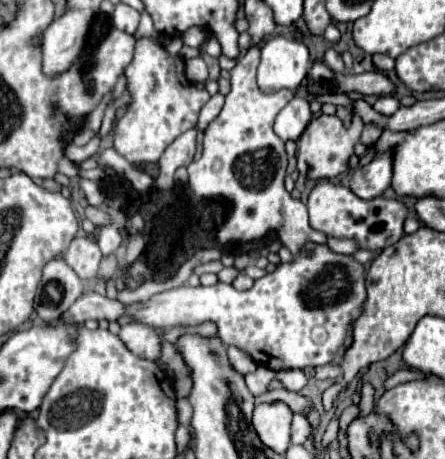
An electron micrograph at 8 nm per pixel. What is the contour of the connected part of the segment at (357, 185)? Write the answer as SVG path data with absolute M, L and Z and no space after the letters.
M382 154L354 172L354 176L350 178L350 190L362 200L372 200L390 186L390 180L392 180L392 154Z

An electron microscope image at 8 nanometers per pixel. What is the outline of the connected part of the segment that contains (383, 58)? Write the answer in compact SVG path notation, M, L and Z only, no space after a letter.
M374 54L372 56L372 62L374 62L374 66L380 72L390 72L394 68L394 60L390 56L386 56L386 54Z

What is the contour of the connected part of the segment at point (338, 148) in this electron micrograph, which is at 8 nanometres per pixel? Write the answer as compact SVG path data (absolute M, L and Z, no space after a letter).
M320 114L316 118L310 120L310 124L306 126L304 134L298 138L298 150L296 150L296 160L298 160L298 170L300 174L308 176L308 178L314 178L314 180L328 180L328 178L334 178L342 172L348 170L348 160L354 152L354 146L356 142L360 140L360 132L364 128L364 122L354 116L352 118L352 126L350 128L344 128L344 124L340 122L340 118L336 116L326 116L326 114Z

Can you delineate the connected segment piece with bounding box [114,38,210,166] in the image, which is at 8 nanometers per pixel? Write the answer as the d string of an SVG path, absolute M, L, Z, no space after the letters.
M140 38L136 42L134 58L126 68L126 84L130 84L132 104L114 126L114 148L132 166L158 162L168 144L196 126L198 112L210 98L208 90L200 90L188 82L184 60L168 54L162 46L152 44L150 38Z

